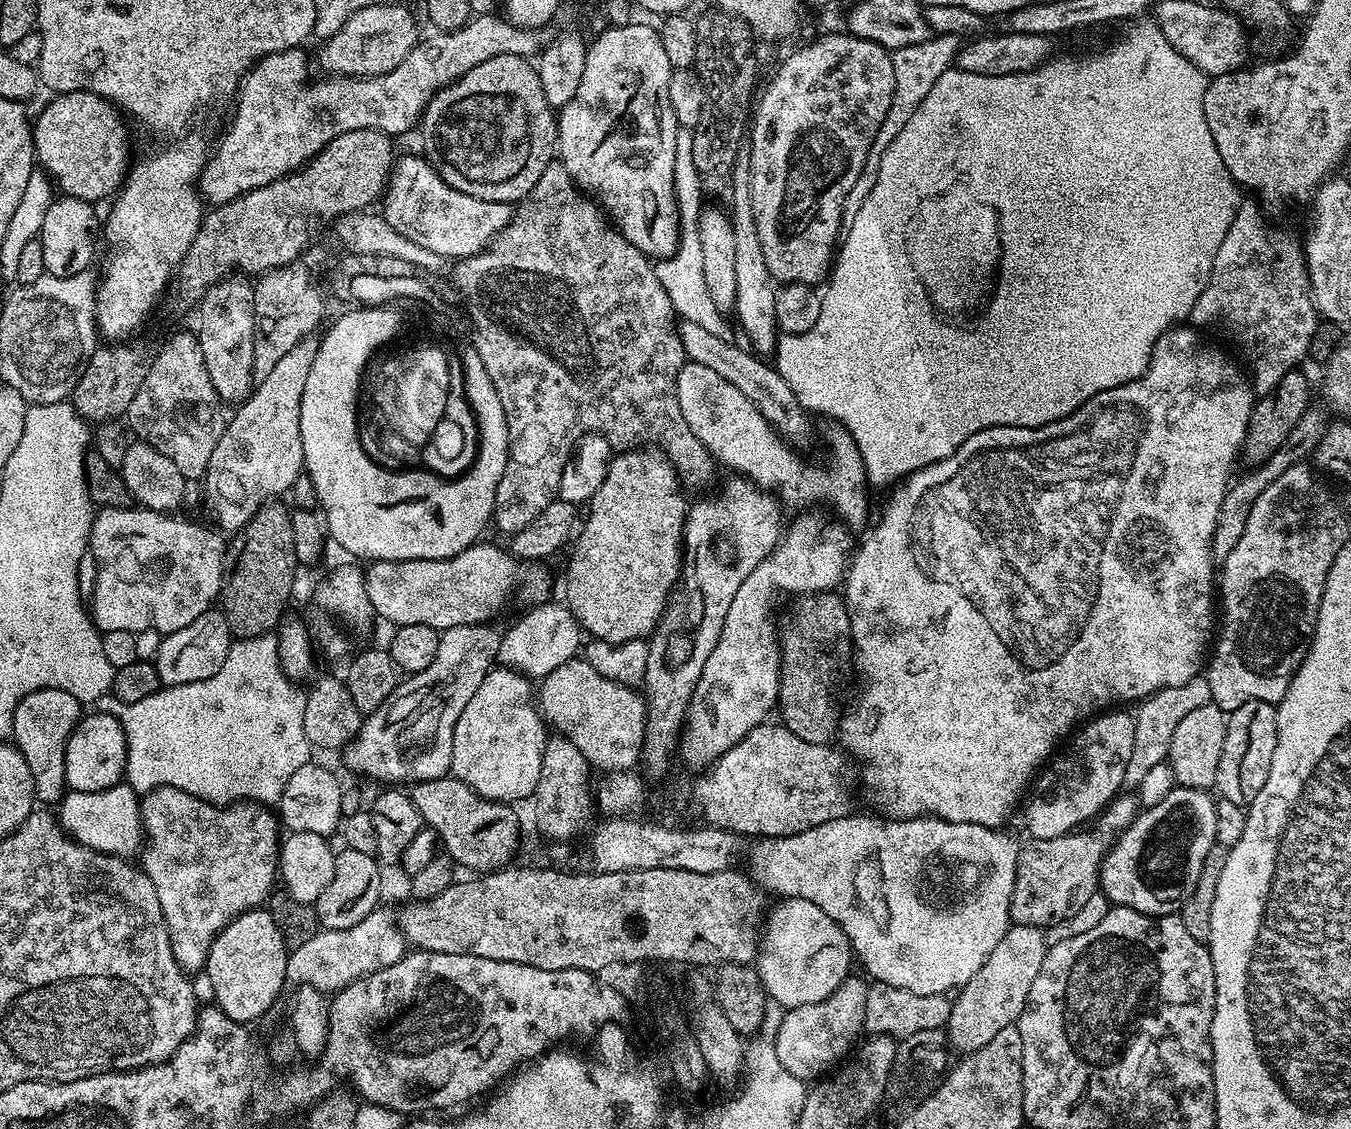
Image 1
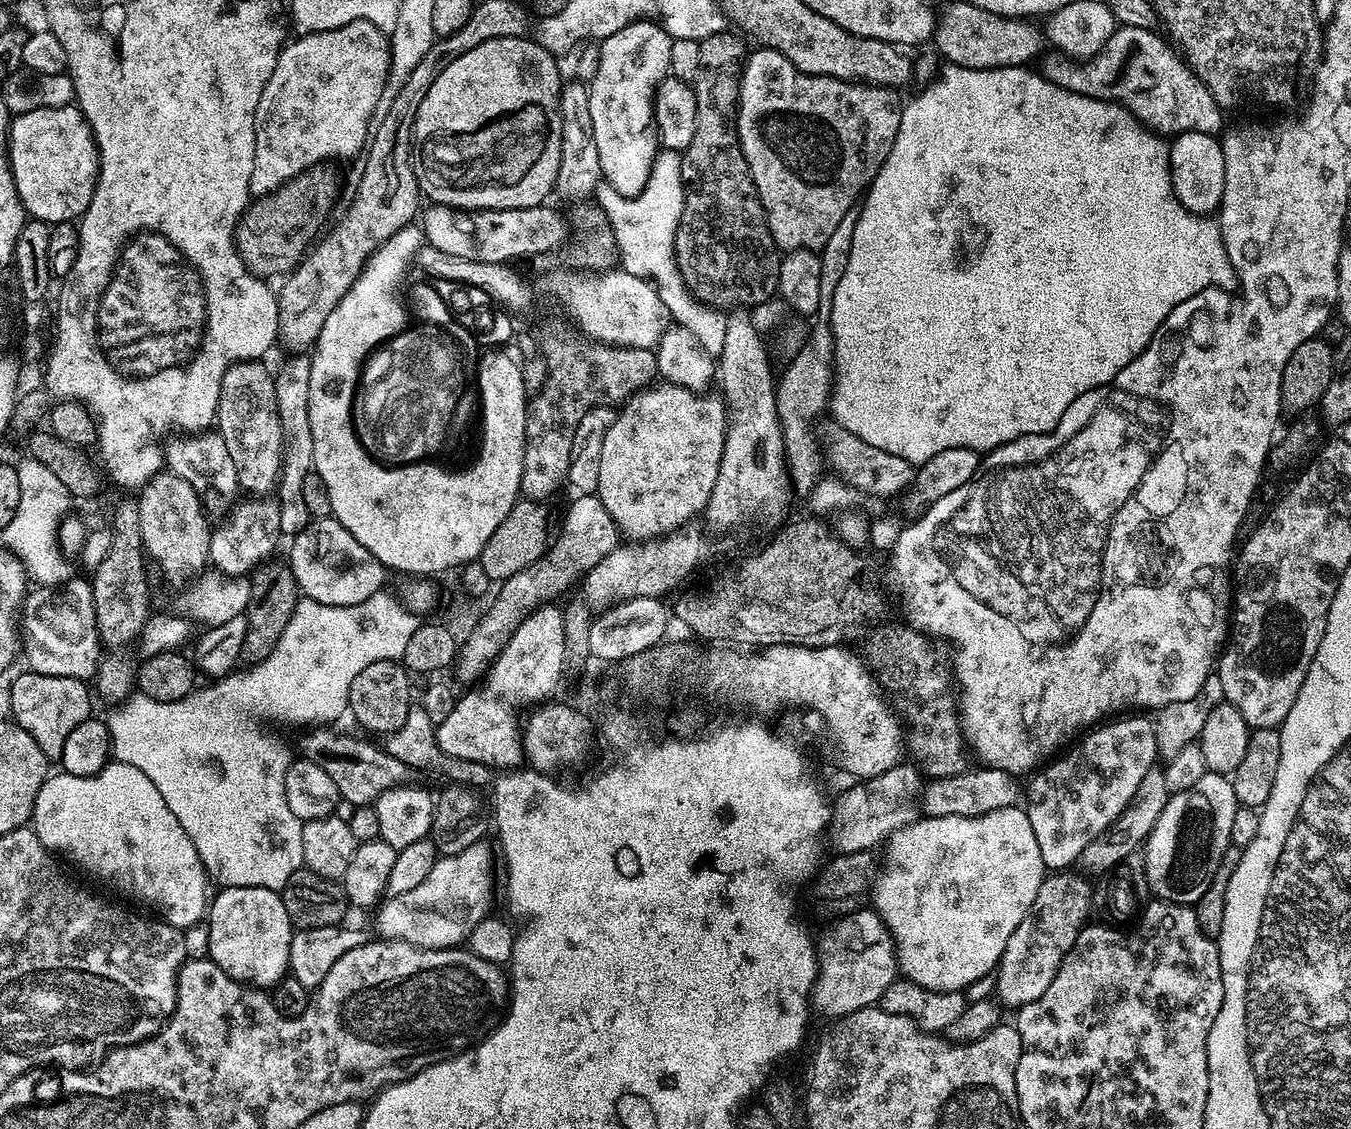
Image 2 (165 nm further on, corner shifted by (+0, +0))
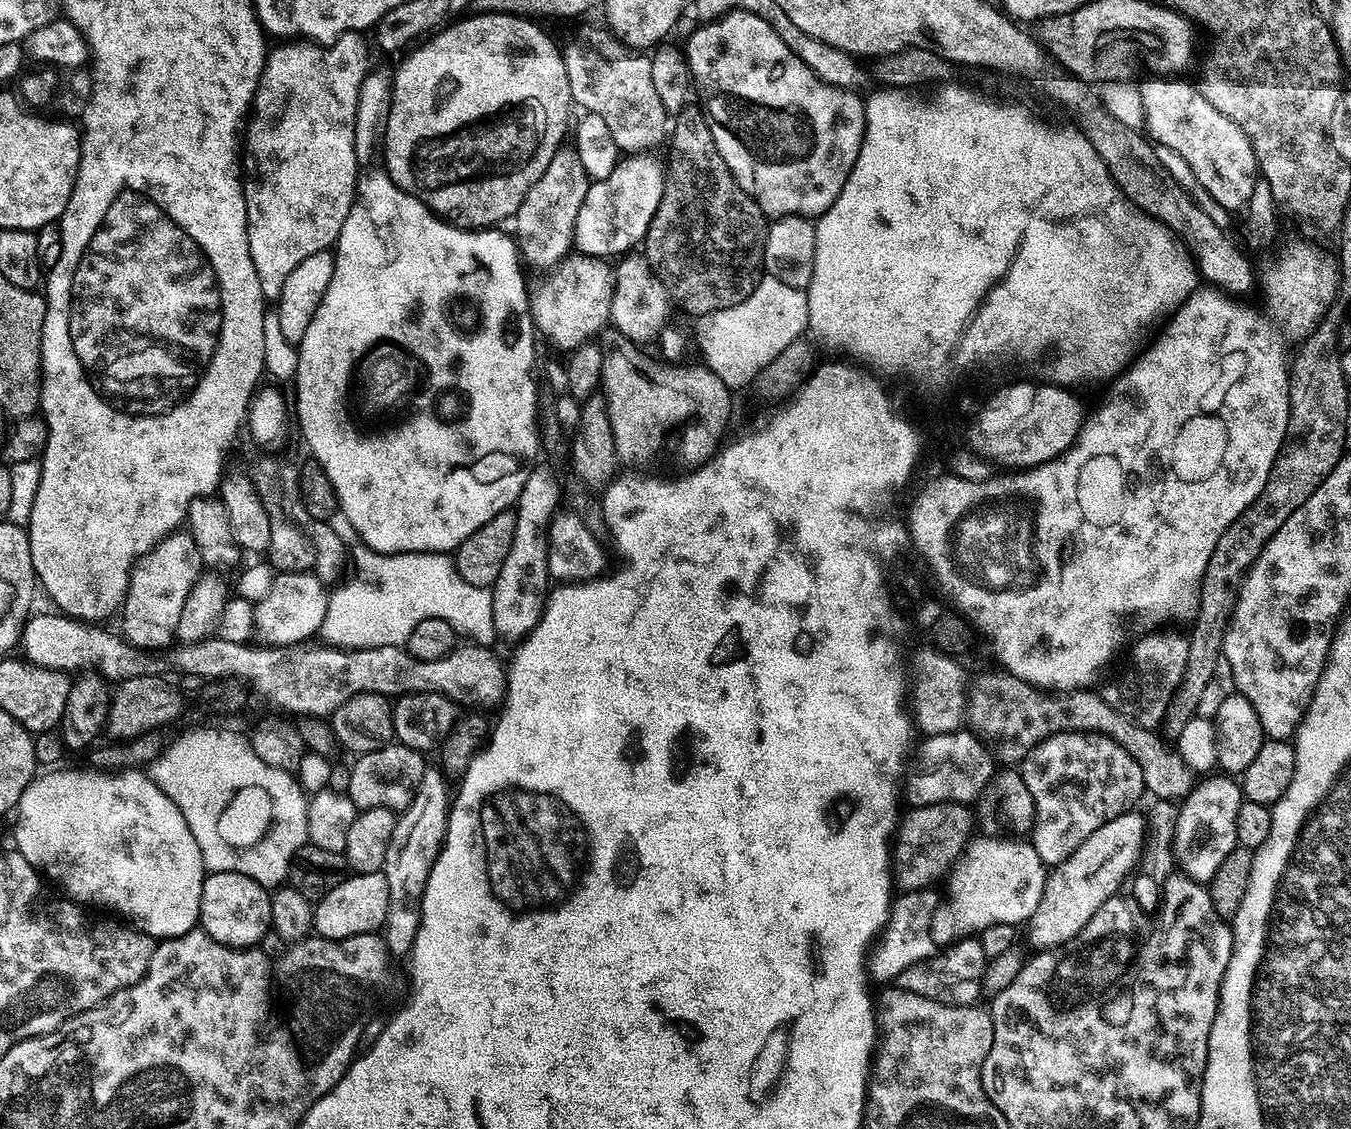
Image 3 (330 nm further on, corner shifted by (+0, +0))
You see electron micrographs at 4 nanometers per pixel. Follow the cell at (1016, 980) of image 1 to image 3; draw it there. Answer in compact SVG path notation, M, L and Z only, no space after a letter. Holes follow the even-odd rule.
M1127 812L1104 823L1090 834L1086 841L1082 842L1070 858L1055 865L1045 877L1042 899L1038 902L1038 908L1026 922L1026 940L1031 951L1055 951L1068 944L1076 937L1086 922L1097 913L1110 897L1119 893L1118 889L1124 882L1126 876L1134 872L1139 865L1140 856L1144 850L1144 839L1147 836L1145 817L1138 812Z

